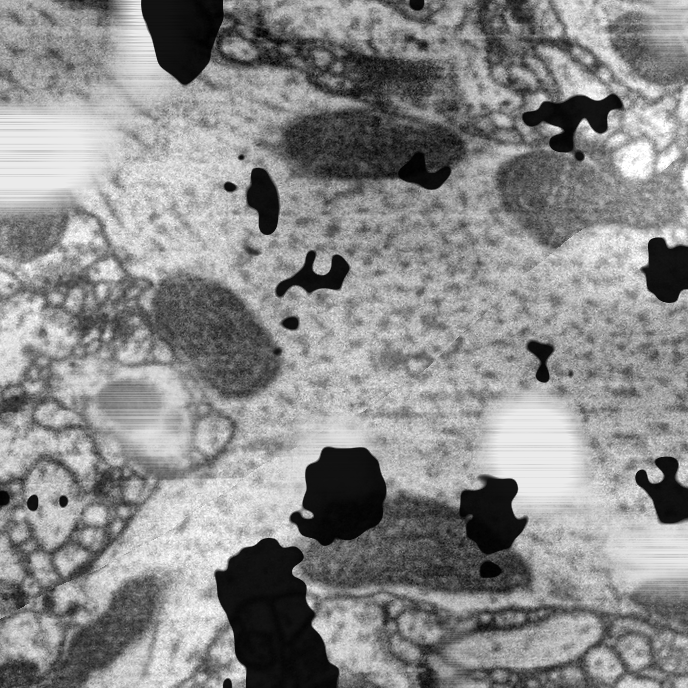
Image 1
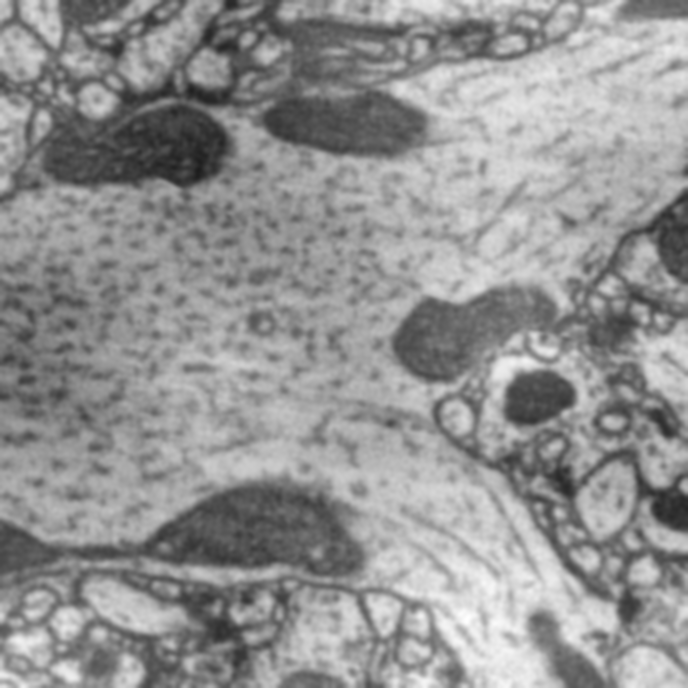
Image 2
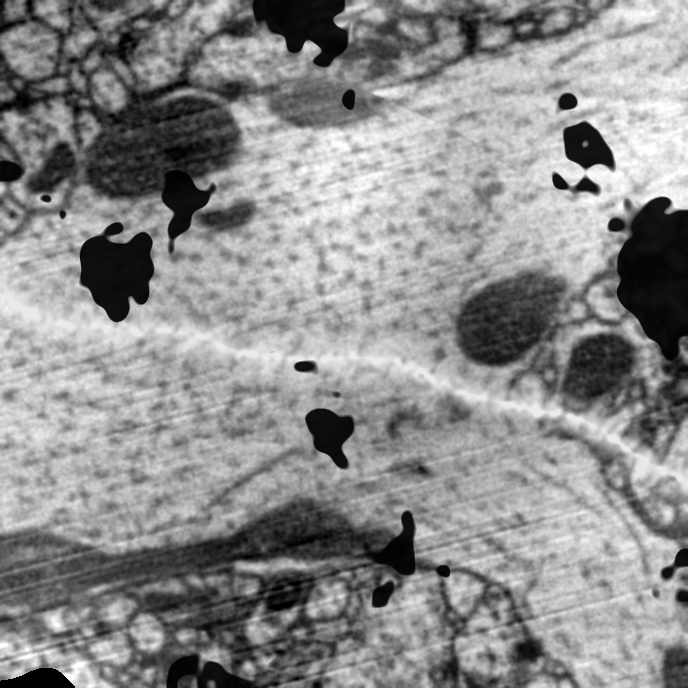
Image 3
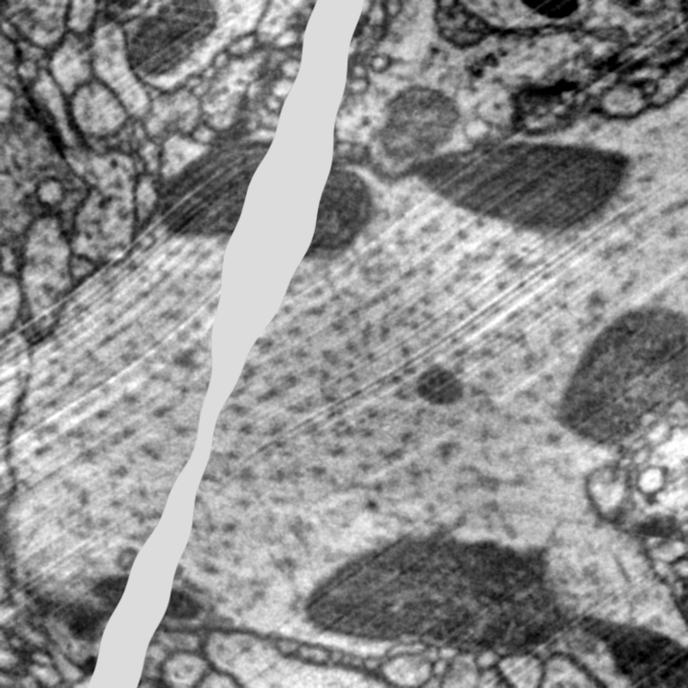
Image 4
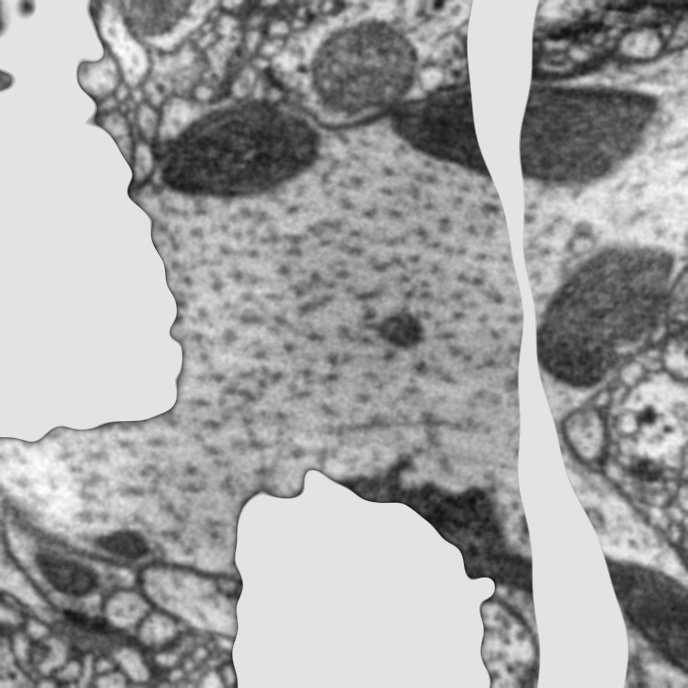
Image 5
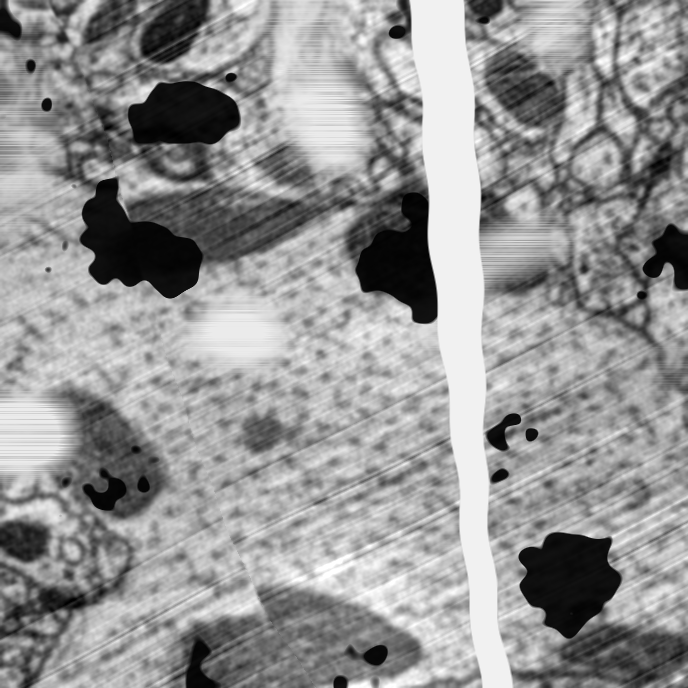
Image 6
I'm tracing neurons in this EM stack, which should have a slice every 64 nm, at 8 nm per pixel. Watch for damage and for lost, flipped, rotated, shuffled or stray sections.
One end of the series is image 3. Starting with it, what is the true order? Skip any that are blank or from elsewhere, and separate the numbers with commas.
3, 2, 1, 6, 4, 5

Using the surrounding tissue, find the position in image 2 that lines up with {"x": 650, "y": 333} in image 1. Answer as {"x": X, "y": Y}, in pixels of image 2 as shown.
{"x": 61, "y": 287}

